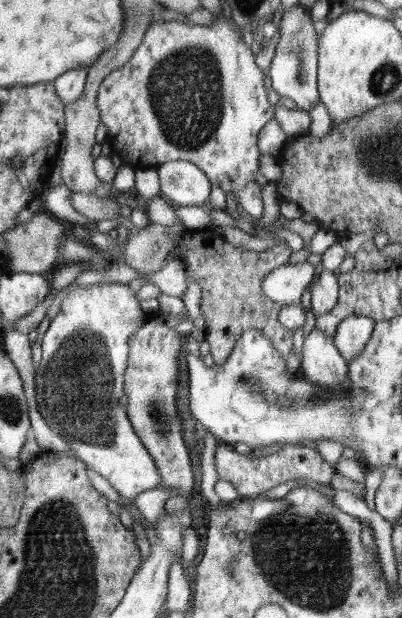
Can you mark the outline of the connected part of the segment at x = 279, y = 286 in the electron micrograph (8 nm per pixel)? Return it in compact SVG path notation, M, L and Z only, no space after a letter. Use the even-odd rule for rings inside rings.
M307 262L279 266L263 278L261 288L269 300L277 302L277 306L297 306L303 290L309 286L313 278L313 268L315 266Z

